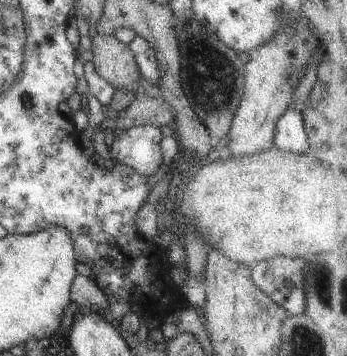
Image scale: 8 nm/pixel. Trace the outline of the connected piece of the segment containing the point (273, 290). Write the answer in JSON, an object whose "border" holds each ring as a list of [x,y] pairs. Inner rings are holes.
{"border":[[[272,256],[251,266],[254,284],[289,315],[302,315],[304,294],[304,266],[306,259],[288,256]]]}

